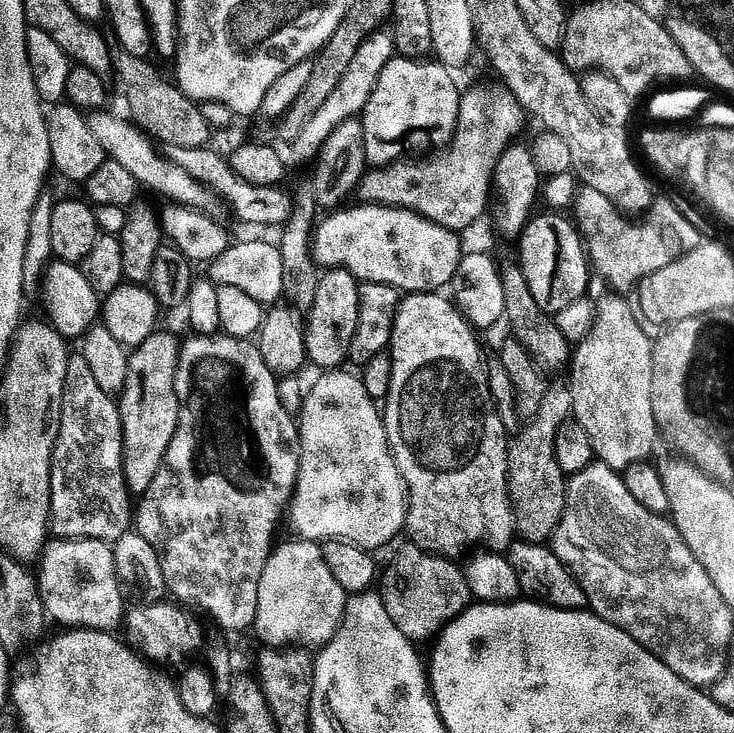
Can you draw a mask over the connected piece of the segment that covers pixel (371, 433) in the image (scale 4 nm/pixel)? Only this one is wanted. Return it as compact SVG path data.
M328 370L324 376L308 392L308 397L304 400L304 409L298 412L298 427L300 429L300 473L296 483L296 493L292 496L290 505L290 520L292 516L292 528L297 532L299 539L304 542L327 542L330 540L342 540L345 544L356 544L359 548L377 550L384 548L396 535L403 533L406 528L408 518L408 494L404 486L402 474L396 468L396 463L392 457L392 450L388 447L386 430L384 429L384 418L381 409L374 401L368 397L368 392L364 389L364 384L356 376L351 376L345 370Z

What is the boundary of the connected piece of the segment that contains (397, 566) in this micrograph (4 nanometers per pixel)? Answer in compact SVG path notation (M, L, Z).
M407 546L392 560L388 573L383 573L384 605L394 618L394 626L413 642L431 641L439 637L448 625L453 624L473 603L474 597L461 565L451 564L451 559L440 554L425 552L423 548Z

